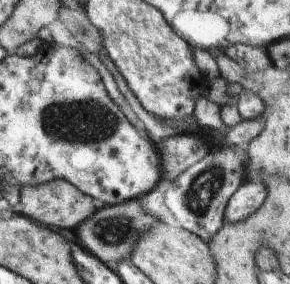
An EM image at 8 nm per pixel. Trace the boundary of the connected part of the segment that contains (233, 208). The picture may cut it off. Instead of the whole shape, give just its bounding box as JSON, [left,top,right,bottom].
[224,181,268,223]

